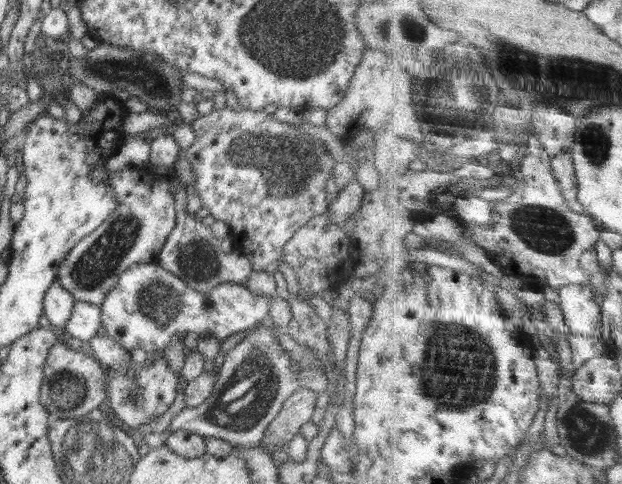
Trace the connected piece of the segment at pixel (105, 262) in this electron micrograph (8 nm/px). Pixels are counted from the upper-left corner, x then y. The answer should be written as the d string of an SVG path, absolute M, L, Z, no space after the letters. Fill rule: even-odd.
M147 165L120 168L107 175L116 196L117 206L110 217L100 224L91 234L83 237L68 253L57 272L56 280L68 290L77 301L100 307L106 294L115 286L118 275L133 264L161 262L163 245L176 225L174 207L174 186L167 179L149 170Z

